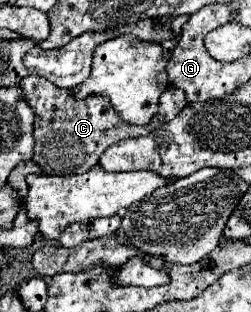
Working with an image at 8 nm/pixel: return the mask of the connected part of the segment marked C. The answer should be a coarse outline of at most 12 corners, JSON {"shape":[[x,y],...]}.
{"shape":[[21,79],[35,111],[43,175],[89,171],[103,151],[143,137],[187,105],[167,87],[147,127],[119,123],[99,97]]}

